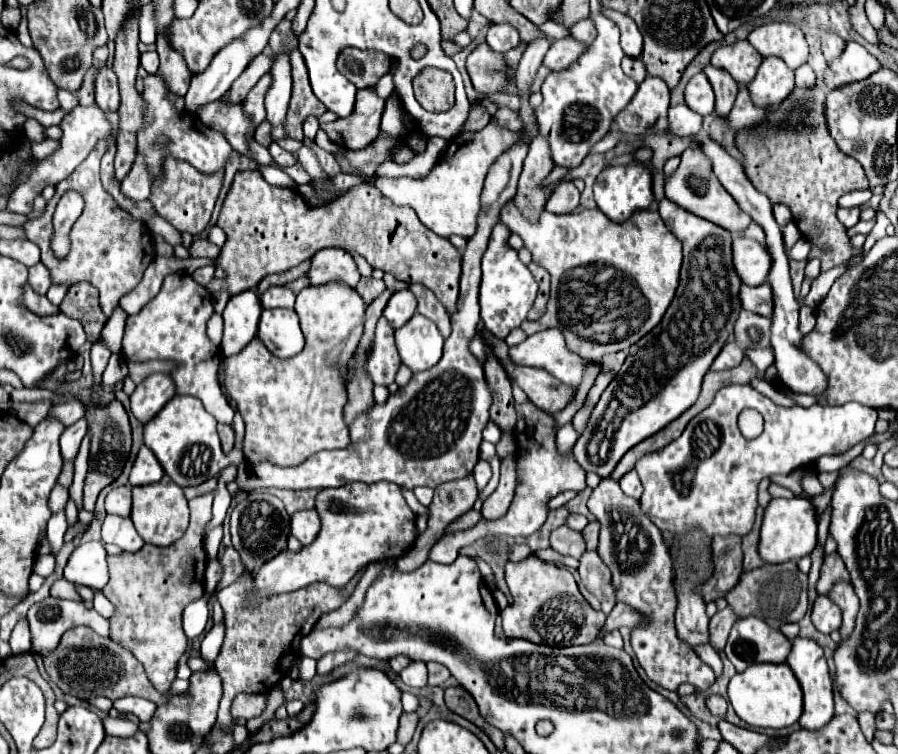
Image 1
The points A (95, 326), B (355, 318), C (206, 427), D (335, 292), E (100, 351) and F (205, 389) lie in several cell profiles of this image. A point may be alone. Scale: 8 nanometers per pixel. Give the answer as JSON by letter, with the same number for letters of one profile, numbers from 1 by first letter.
{"A":1,"B":2,"C":3,"D":2,"E":4,"F":5}

